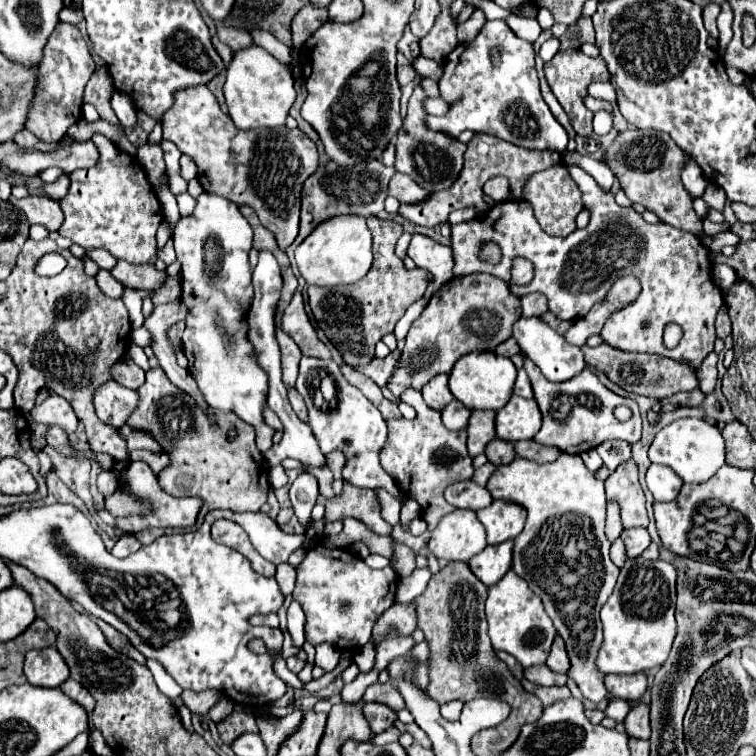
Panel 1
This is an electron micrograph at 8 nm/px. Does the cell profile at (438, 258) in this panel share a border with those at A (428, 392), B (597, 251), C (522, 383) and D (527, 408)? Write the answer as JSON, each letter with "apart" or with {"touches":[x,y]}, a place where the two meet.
{"A":"apart","B":{"touches":[453,257]},"C":"apart","D":"apart"}

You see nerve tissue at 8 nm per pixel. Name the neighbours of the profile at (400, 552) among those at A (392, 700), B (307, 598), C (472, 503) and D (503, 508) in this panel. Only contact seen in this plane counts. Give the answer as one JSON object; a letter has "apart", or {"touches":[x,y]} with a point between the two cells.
{"A":"apart","B":{"touches":[395,571]},"C":"apart","D":"apart"}

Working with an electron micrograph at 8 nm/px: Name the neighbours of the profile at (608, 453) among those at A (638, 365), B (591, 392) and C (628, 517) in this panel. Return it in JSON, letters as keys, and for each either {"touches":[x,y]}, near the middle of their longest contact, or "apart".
{"A":"apart","B":{"touches":[615,439]},"C":{"touches":[620,464]}}

